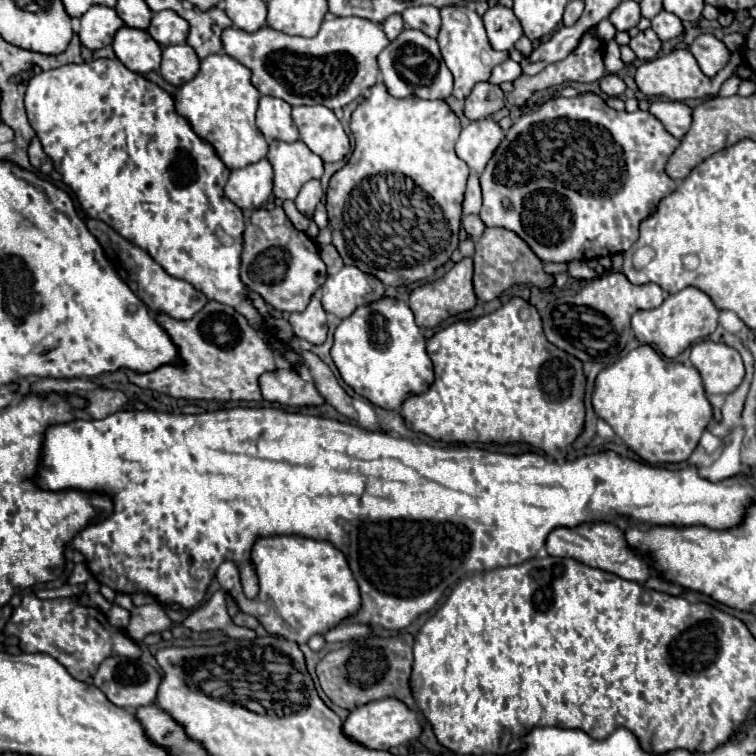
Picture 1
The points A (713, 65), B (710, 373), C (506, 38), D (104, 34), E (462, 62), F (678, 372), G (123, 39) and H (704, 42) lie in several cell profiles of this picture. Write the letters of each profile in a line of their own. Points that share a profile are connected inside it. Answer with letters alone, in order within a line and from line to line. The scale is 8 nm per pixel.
A H
B
C
D
E
F
G

